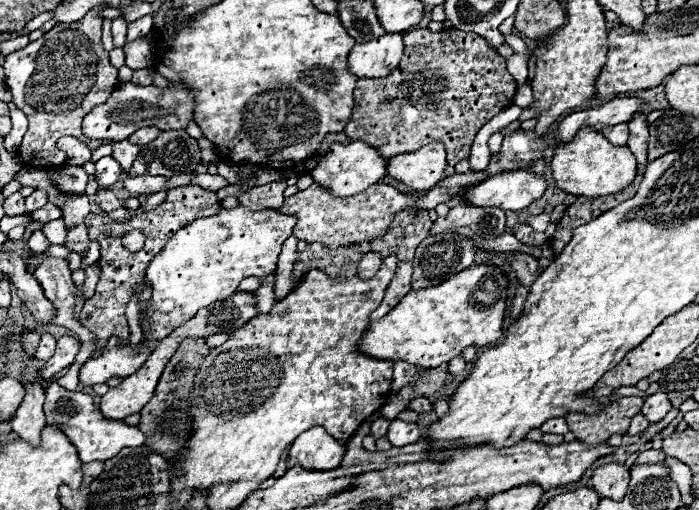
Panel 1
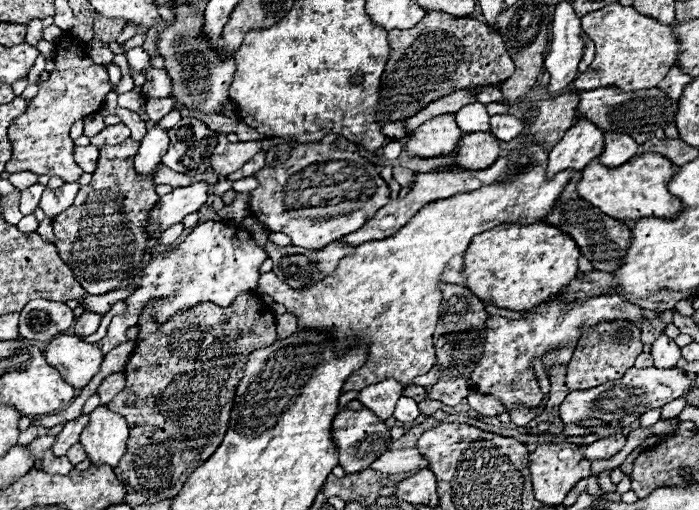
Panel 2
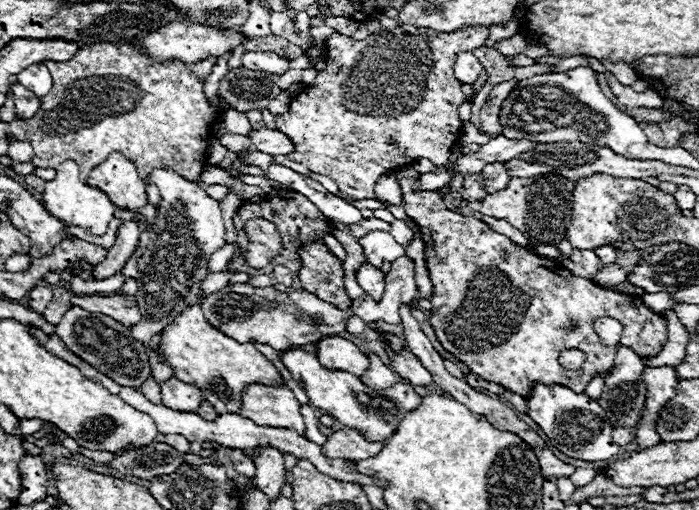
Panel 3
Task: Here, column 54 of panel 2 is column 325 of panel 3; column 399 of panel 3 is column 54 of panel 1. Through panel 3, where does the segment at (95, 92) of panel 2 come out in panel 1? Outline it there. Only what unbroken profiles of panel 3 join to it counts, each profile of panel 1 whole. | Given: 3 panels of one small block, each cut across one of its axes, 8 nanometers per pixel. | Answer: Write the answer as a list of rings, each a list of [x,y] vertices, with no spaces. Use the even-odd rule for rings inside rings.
[[[96,6],[80,22],[72,22],[68,26],[56,24],[42,38],[8,54],[4,60],[4,82],[12,92],[12,102],[28,116],[28,132],[18,146],[18,154],[26,166],[62,166],[66,162],[66,152],[58,150],[56,142],[66,134],[76,136],[92,150],[108,144],[108,140],[86,138],[80,128],[84,114],[104,104],[118,86],[116,68],[110,64],[108,52],[100,42],[102,18],[98,12],[102,8],[104,6]]]

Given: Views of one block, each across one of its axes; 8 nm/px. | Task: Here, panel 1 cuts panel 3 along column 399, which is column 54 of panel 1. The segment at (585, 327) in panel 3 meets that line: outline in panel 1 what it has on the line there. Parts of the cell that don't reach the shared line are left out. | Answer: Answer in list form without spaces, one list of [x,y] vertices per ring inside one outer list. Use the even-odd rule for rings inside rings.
[[[64,164],[64,166],[58,166],[58,168],[48,170],[48,174],[52,176],[52,182],[56,182],[56,186],[62,192],[68,192],[68,194],[84,194],[84,190],[86,190],[88,174],[86,174],[86,170],[82,166]]]

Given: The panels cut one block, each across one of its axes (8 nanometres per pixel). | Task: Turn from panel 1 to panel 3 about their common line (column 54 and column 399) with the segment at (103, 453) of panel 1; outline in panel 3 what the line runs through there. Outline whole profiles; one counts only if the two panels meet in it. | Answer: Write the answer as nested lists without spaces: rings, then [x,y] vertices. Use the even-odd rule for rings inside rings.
[[[288,350],[288,352],[280,354],[280,358],[282,358],[284,366],[290,370],[290,374],[302,384],[312,406],[322,408],[326,414],[334,416],[344,426],[358,430],[370,442],[388,440],[396,432],[396,428],[404,420],[404,416],[420,404],[420,394],[410,384],[398,382],[390,388],[390,392],[382,392],[382,396],[380,396],[376,390],[364,386],[360,382],[360,378],[356,378],[350,372],[322,368],[318,358],[304,350]]]

